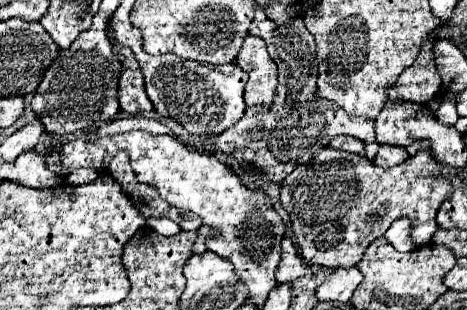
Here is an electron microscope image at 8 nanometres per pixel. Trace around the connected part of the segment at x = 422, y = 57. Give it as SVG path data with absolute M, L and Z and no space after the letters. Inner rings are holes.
M427 40L415 62L401 72L395 84L387 86L387 94L391 100L409 100L425 104L429 102L441 86L439 70L433 62L433 40Z

